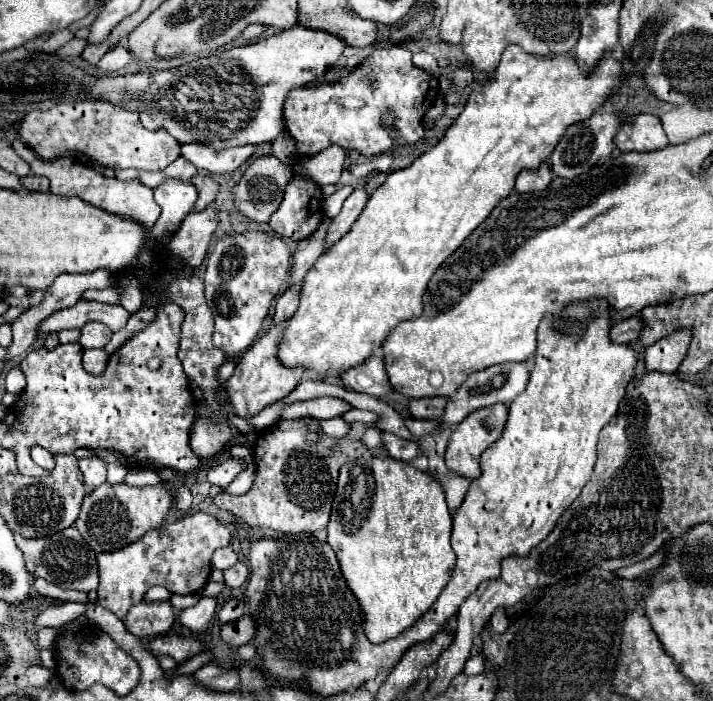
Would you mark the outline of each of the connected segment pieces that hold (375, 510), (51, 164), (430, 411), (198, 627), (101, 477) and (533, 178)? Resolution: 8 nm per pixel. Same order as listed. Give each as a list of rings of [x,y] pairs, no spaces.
[[[358,458],[340,468],[338,490],[332,504],[332,516],[328,524],[328,544],[334,548],[342,574],[356,594],[362,612],[368,640],[374,644],[396,638],[410,628],[440,596],[454,570],[454,550],[450,546],[452,516],[446,506],[442,486],[432,474],[422,472],[408,462],[386,458]]]
[[[14,140],[12,142],[12,148],[18,156],[22,156],[30,168],[32,168],[32,174],[38,174],[38,176],[46,176],[50,180],[50,186],[52,186],[52,192],[54,194],[62,194],[62,196],[78,196],[90,204],[96,204],[108,212],[114,212],[114,214],[128,214],[130,218],[142,222],[142,224],[148,224],[152,226],[154,220],[160,216],[160,206],[154,202],[152,198],[152,188],[144,186],[142,182],[138,180],[116,180],[116,178],[106,178],[102,174],[98,174],[96,170],[88,168],[88,166],[82,166],[78,162],[74,162],[72,156],[60,156],[58,160],[40,160],[40,156],[36,156],[36,152],[32,152],[32,148],[22,142],[22,140]]]
[[[416,398],[416,400],[410,400],[408,412],[420,420],[436,420],[436,418],[442,418],[446,402],[448,398]]]
[[[200,598],[196,606],[190,606],[180,612],[180,622],[186,628],[190,628],[194,634],[204,634],[212,622],[214,612],[216,612],[216,600]]]
[[[100,458],[80,460],[80,470],[84,474],[84,490],[86,490],[86,494],[90,494],[92,490],[96,490],[100,484],[106,482],[106,462],[100,460]]]
[[[540,164],[540,168],[532,170],[532,172],[520,172],[520,176],[516,178],[516,190],[518,192],[534,192],[534,190],[544,190],[550,182],[552,182],[552,170],[548,168],[548,164]]]

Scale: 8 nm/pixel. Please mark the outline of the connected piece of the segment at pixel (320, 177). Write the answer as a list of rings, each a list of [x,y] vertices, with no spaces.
[[[330,146],[318,154],[304,156],[302,162],[294,166],[294,174],[312,178],[318,186],[336,184],[344,170],[344,150],[340,146]]]

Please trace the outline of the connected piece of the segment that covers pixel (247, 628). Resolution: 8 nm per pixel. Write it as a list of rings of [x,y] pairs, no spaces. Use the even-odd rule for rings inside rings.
[[[242,616],[236,622],[222,624],[222,630],[220,630],[220,638],[228,646],[236,646],[236,648],[248,644],[254,638],[254,634],[256,634],[256,628],[254,628],[254,622],[250,616]]]

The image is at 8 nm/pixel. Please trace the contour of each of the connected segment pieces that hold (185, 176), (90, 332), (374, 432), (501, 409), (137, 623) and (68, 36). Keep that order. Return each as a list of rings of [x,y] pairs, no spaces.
[[[180,156],[178,160],[174,160],[174,162],[164,170],[166,178],[176,178],[176,180],[182,180],[182,182],[188,182],[196,172],[198,172],[198,168],[192,166],[192,164],[190,164],[188,160],[184,160],[182,156]]]
[[[88,322],[82,326],[82,336],[80,336],[80,344],[82,348],[104,348],[106,342],[110,340],[112,332],[100,324],[100,322]]]
[[[368,426],[366,434],[362,438],[364,438],[364,444],[368,448],[378,448],[382,444],[382,432],[378,428],[374,428],[374,426]]]
[[[494,404],[494,406],[480,408],[480,410],[472,412],[460,424],[456,424],[456,428],[450,434],[448,446],[446,446],[446,466],[448,466],[448,470],[458,474],[458,476],[470,478],[470,480],[480,476],[478,458],[502,434],[502,428],[504,428],[504,422],[506,422],[506,414],[508,414],[508,406],[506,404]]]
[[[168,600],[164,602],[140,602],[134,608],[130,608],[124,624],[126,628],[138,636],[138,638],[152,638],[158,634],[164,634],[170,626],[166,626],[166,620],[172,622],[174,612],[172,612],[172,604]]]
[[[62,30],[62,32],[56,32],[56,34],[52,34],[46,42],[44,42],[44,46],[42,46],[42,50],[44,52],[56,52],[58,48],[62,48],[66,42],[70,42],[74,38],[74,34],[70,32],[70,30]]]

